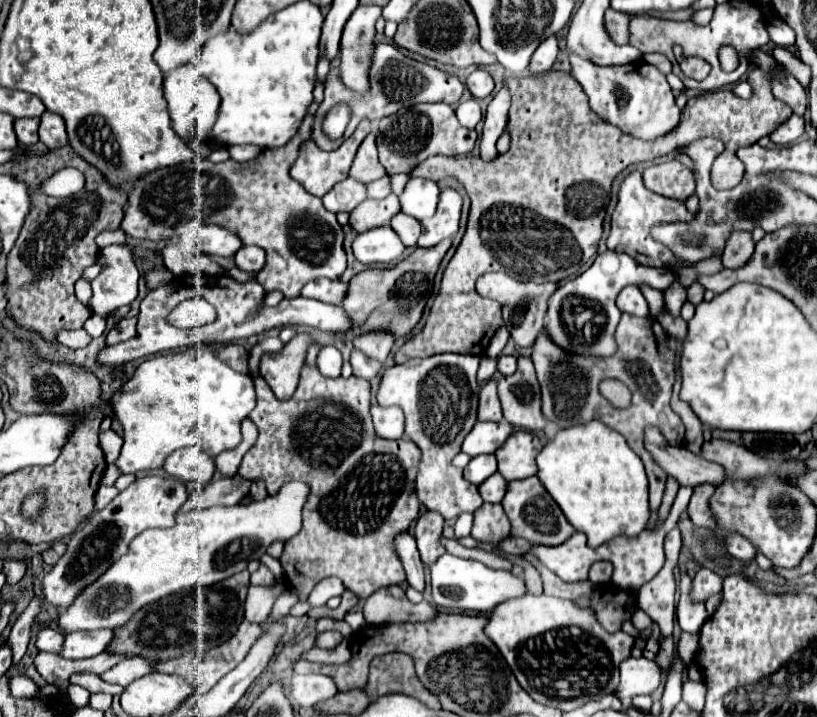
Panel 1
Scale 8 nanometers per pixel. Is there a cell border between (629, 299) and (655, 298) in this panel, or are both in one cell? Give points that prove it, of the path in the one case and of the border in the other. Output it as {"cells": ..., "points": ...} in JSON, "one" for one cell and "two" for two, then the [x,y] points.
{"cells":"two","points":[[639,286],[639,289],[643,292],[643,295],[645,296],[647,303],[649,304],[650,316]]}

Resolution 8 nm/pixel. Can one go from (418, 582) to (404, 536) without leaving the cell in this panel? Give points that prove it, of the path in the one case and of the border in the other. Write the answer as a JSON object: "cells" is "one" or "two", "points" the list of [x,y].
{"cells":"one","points":[[406,559]]}

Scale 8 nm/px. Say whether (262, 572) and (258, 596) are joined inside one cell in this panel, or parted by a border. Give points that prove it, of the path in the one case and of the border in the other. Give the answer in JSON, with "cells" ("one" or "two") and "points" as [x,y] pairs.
{"cells":"two","points":[[250,585],[270,588],[271,583],[273,583],[275,580]]}

